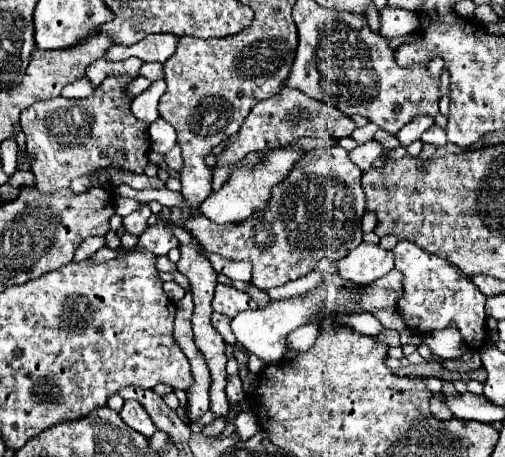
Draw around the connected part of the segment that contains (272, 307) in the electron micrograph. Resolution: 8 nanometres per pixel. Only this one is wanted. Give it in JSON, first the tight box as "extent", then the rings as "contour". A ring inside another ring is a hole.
{"extent":[231,282,363,364],"contour":[[[321,282],[321,286],[299,294],[299,296],[291,296],[285,300],[271,300],[267,306],[263,308],[255,308],[255,310],[245,310],[243,314],[237,314],[231,322],[233,334],[237,338],[237,342],[241,342],[249,352],[253,352],[255,356],[259,356],[265,364],[277,364],[285,358],[285,354],[291,350],[287,336],[297,330],[301,324],[307,324],[309,320],[313,320],[315,316],[321,314],[323,306],[331,308],[331,310],[347,310],[351,306],[355,306],[357,302],[361,302],[361,294],[363,294],[363,286],[335,286],[329,282]]]}

